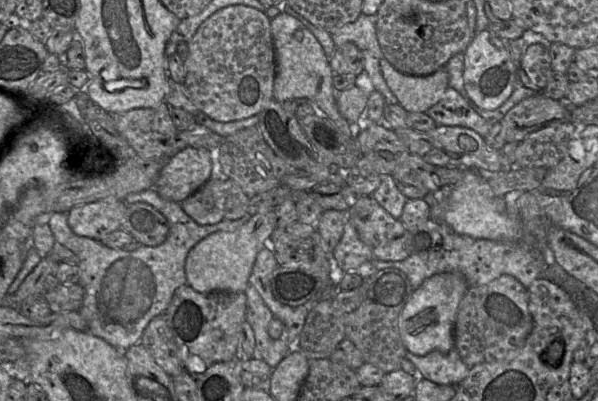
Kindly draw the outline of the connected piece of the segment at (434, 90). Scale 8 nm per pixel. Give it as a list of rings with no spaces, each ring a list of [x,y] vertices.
[[[383,57],[380,69],[387,86],[407,112],[426,112],[449,87],[446,65],[427,76],[412,76],[400,72]]]

